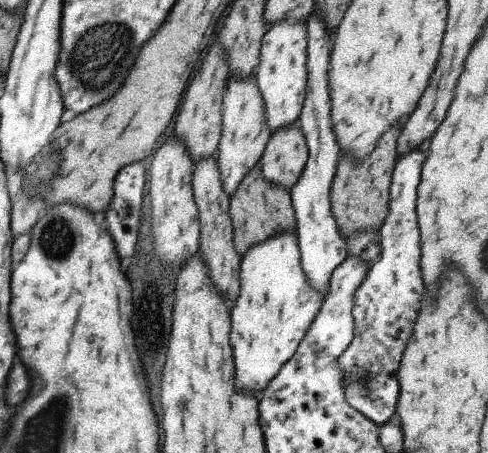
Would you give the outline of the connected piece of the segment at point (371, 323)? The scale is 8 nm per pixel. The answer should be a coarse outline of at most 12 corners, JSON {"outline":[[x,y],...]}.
{"outline":[[425,147],[396,158],[380,252],[338,357],[345,401],[380,426],[421,307],[416,187]]}

